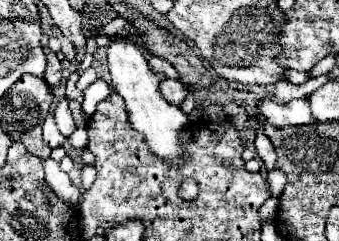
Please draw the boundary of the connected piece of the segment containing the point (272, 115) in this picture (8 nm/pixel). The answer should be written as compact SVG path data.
M261 98L257 102L257 110L267 118L269 124L283 128L283 126L301 126L301 124L311 124L315 122L309 110L309 100L291 100L289 104L277 102L277 98Z

